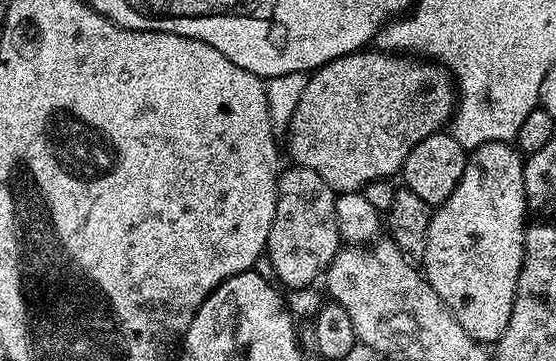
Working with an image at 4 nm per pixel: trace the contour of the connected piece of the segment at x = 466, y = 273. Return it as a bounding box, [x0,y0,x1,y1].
[420,141,528,343]

